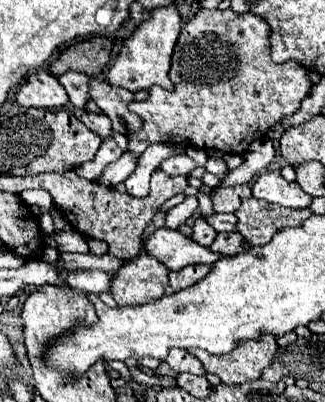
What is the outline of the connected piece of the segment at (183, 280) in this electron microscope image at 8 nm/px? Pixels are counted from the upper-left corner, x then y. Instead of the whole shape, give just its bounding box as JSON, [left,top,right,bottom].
[168,265,212,291]

